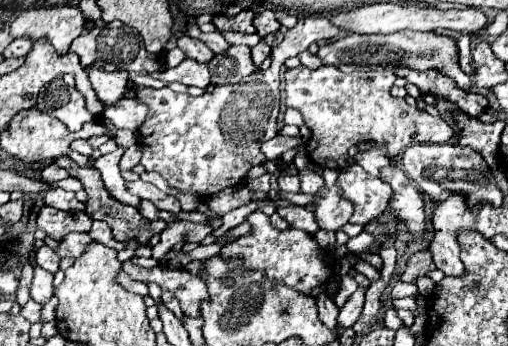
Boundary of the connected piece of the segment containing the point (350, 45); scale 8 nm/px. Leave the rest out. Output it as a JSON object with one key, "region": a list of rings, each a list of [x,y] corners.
{"region":[[[397,31],[391,35],[347,35],[331,45],[325,45],[317,53],[325,65],[335,65],[341,71],[351,69],[393,69],[393,67],[409,67],[417,71],[437,69],[443,75],[451,77],[461,89],[471,87],[471,77],[459,65],[459,47],[453,37],[437,35],[437,33],[421,33],[421,31]]]}

